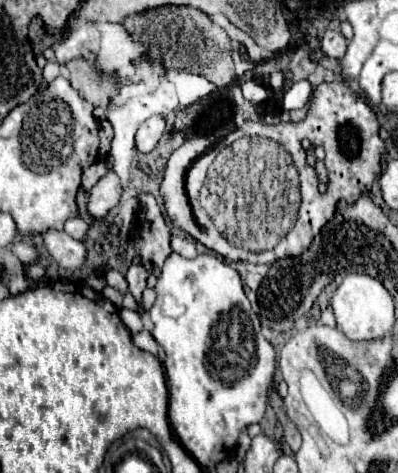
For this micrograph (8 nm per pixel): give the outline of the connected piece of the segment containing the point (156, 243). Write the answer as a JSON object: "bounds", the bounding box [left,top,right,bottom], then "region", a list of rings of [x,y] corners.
{"bounds":[136,193,172,269],"region":[[[140,193],[138,197],[145,220],[140,227],[136,251],[144,263],[150,263],[152,267],[160,269],[164,259],[172,253],[170,229],[164,221],[164,215],[162,215],[156,199],[148,193]]]}

